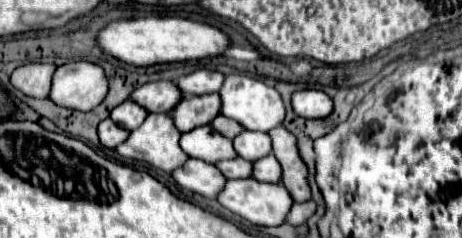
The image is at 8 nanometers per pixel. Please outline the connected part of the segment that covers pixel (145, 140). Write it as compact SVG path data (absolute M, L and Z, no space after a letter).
M149 113L145 123L131 131L129 139L123 141L115 151L129 159L145 161L165 173L181 167L189 155L179 147L181 133L175 129L171 115Z

